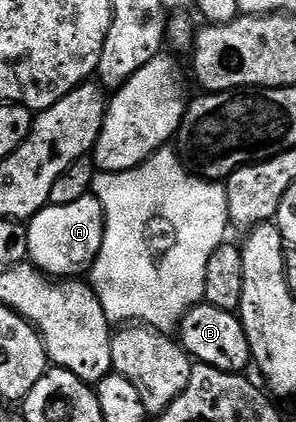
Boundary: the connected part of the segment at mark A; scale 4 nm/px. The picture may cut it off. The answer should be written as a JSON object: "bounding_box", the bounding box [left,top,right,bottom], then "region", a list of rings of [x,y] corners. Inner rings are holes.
{"bounding_box":[27,194,104,277],"region":[[[89,194],[74,201],[71,205],[46,206],[38,214],[27,220],[30,249],[28,258],[32,266],[38,268],[49,277],[80,277],[83,273],[91,272],[92,262],[98,257],[104,240],[104,210],[96,200],[96,196]]]}

